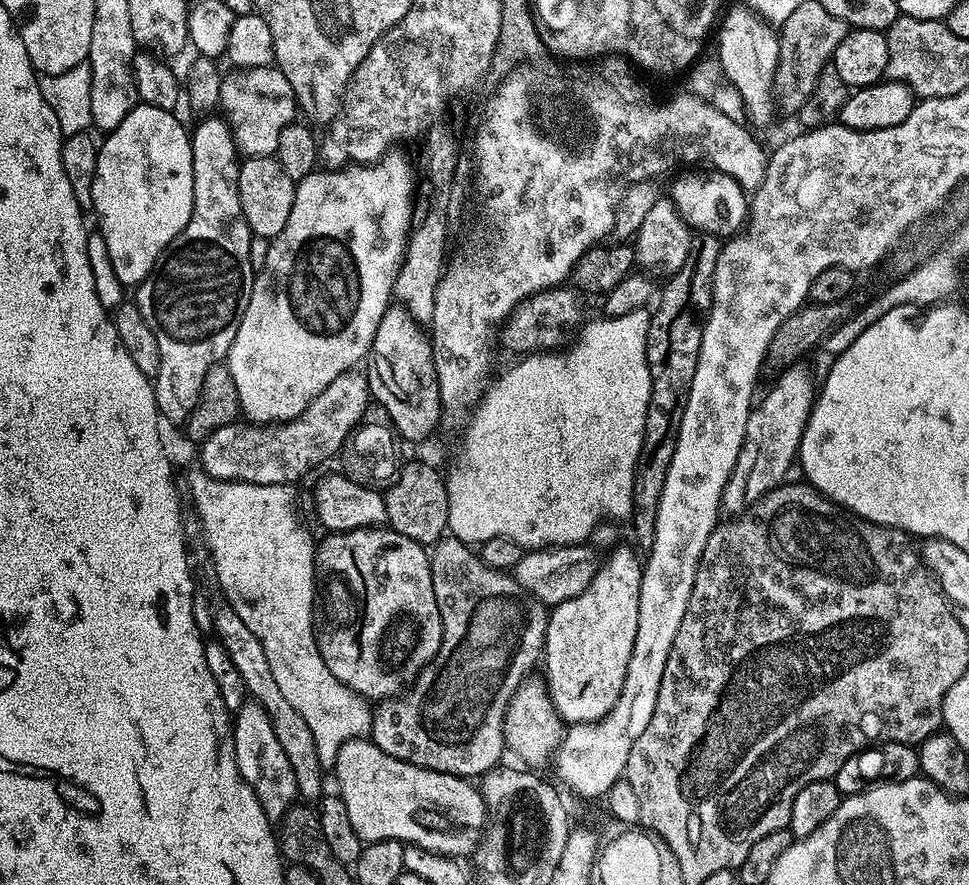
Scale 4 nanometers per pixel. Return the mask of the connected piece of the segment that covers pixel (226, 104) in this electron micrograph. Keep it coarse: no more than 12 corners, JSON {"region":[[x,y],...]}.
{"region":[[275,66],[227,73],[218,108],[245,157],[298,116]]}

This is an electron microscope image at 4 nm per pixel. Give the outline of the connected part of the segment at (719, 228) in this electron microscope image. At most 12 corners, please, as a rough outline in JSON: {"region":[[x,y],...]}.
{"region":[[684,170],[670,198],[697,233],[732,238],[750,200],[715,170]]}

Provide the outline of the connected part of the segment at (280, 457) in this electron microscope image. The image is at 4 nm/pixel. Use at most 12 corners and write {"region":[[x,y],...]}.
{"region":[[340,375],[296,420],[199,447],[216,480],[293,485],[335,457],[370,386]]}

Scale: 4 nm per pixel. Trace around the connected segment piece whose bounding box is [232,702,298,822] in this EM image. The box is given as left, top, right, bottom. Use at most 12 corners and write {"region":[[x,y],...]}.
{"region":[[262,706],[234,714],[240,776],[268,819],[297,803],[294,769]]}

